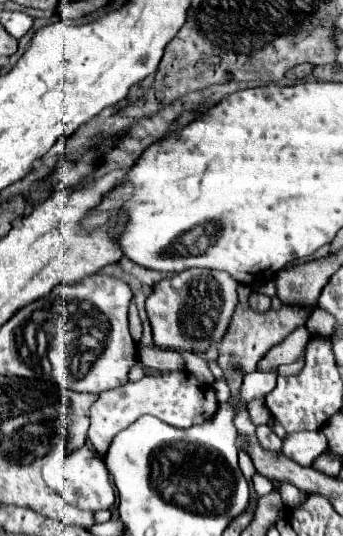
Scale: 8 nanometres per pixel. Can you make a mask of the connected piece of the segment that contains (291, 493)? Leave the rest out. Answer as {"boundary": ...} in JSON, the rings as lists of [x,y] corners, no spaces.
{"boundary":[[[282,482],[280,496],[282,496],[282,500],[284,500],[284,504],[286,504],[288,508],[296,508],[296,504],[304,504],[304,500],[308,498],[308,492],[296,488],[296,486],[290,484],[290,482]]]}

